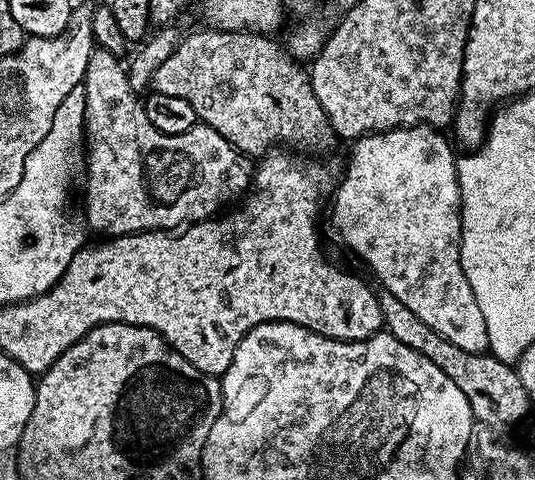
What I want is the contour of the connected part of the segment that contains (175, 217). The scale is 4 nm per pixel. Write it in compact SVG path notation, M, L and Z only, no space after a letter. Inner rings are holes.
M95 47L88 58L84 83L86 216L96 231L103 232L103 237L131 236L133 232L151 230L178 230L197 224L199 220L209 220L221 213L229 200L237 201L251 187L251 161L232 147L215 128L199 122L192 130L184 130L184 134L164 134L156 130L152 122L148 122L145 103L132 90L128 68L122 56L112 54L106 48Z

